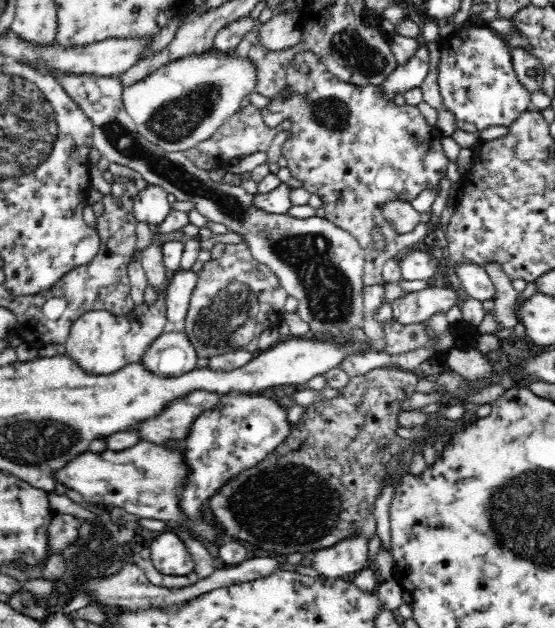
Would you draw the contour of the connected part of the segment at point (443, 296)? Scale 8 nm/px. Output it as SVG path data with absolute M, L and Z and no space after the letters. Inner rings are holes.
M452 286L415 290L391 302L392 317L405 324L427 321L437 312L447 313L452 305L460 304L462 298L461 291Z

